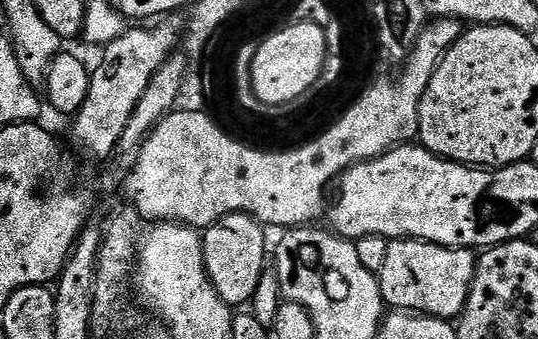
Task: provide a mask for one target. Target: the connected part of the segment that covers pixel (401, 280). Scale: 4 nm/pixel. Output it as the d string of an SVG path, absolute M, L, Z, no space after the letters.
M416 238L390 242L384 268L378 273L382 301L398 312L454 320L461 315L474 282L476 254L470 248L437 246Z

